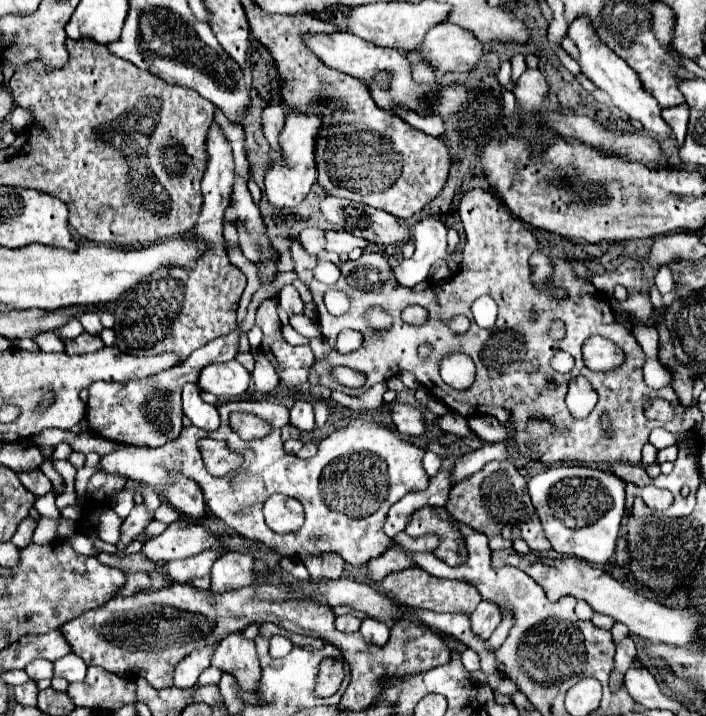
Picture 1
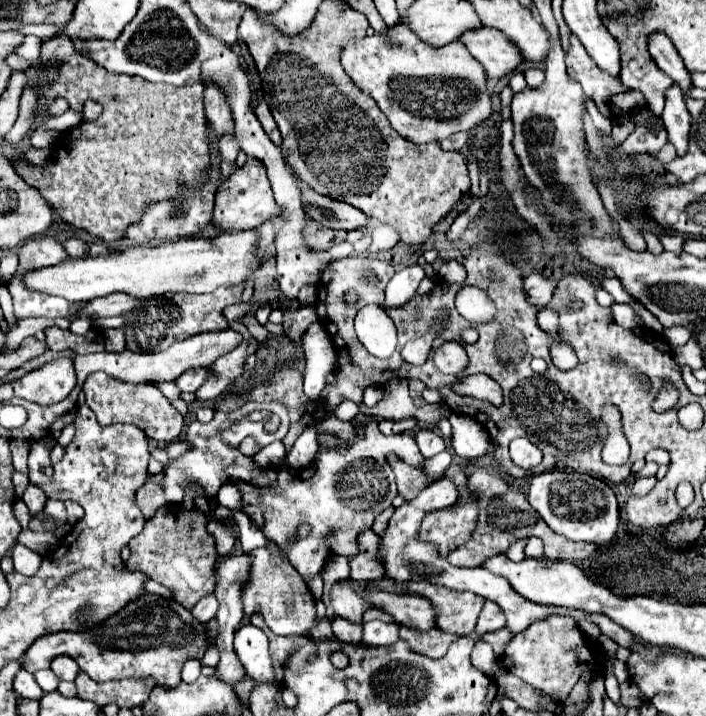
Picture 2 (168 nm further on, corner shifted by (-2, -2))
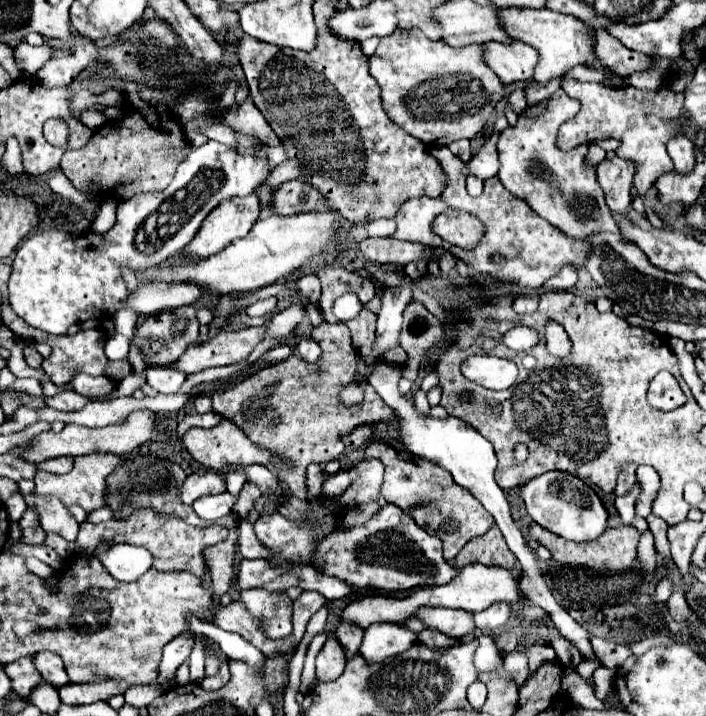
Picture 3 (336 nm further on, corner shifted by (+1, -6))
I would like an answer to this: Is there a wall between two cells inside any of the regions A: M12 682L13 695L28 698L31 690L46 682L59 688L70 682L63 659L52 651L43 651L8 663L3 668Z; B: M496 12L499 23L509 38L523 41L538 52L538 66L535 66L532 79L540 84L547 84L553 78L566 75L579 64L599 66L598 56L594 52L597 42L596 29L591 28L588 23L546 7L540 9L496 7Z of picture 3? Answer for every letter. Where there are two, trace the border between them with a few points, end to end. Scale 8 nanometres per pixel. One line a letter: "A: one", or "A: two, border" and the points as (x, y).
A: two, border (34, 655), (34, 667), (43, 681)
B: one

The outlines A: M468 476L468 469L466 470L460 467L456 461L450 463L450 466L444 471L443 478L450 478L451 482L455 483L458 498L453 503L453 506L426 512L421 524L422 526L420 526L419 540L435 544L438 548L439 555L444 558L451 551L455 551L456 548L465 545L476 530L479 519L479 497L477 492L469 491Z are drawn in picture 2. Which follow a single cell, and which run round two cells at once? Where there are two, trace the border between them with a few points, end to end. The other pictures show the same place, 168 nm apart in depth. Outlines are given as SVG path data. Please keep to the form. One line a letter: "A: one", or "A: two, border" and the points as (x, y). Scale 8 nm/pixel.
A: one

